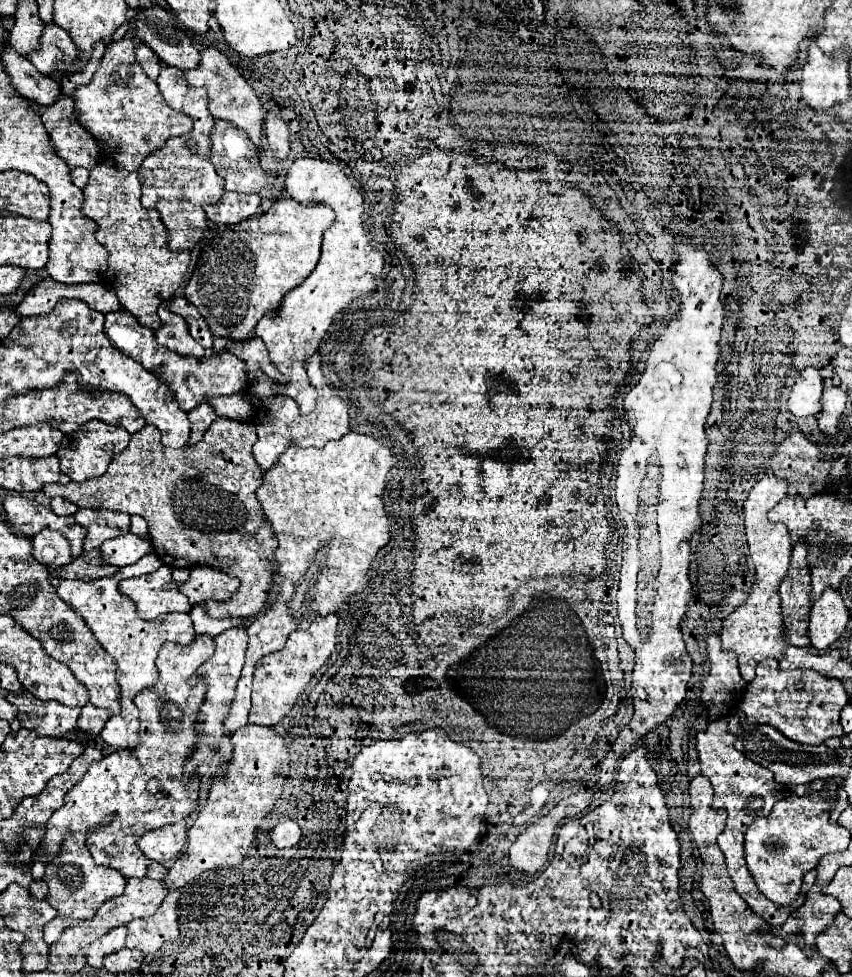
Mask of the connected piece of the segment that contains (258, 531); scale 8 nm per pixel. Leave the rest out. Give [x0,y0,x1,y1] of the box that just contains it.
[43,419,277,619]

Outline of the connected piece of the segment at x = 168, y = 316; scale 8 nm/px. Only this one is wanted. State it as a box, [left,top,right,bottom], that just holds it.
[155,299,207,357]

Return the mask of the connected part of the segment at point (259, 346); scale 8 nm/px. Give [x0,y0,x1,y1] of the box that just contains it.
[231,337,287,383]

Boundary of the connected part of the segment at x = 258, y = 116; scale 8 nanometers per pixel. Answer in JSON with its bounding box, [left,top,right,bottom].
[183,47,265,147]

